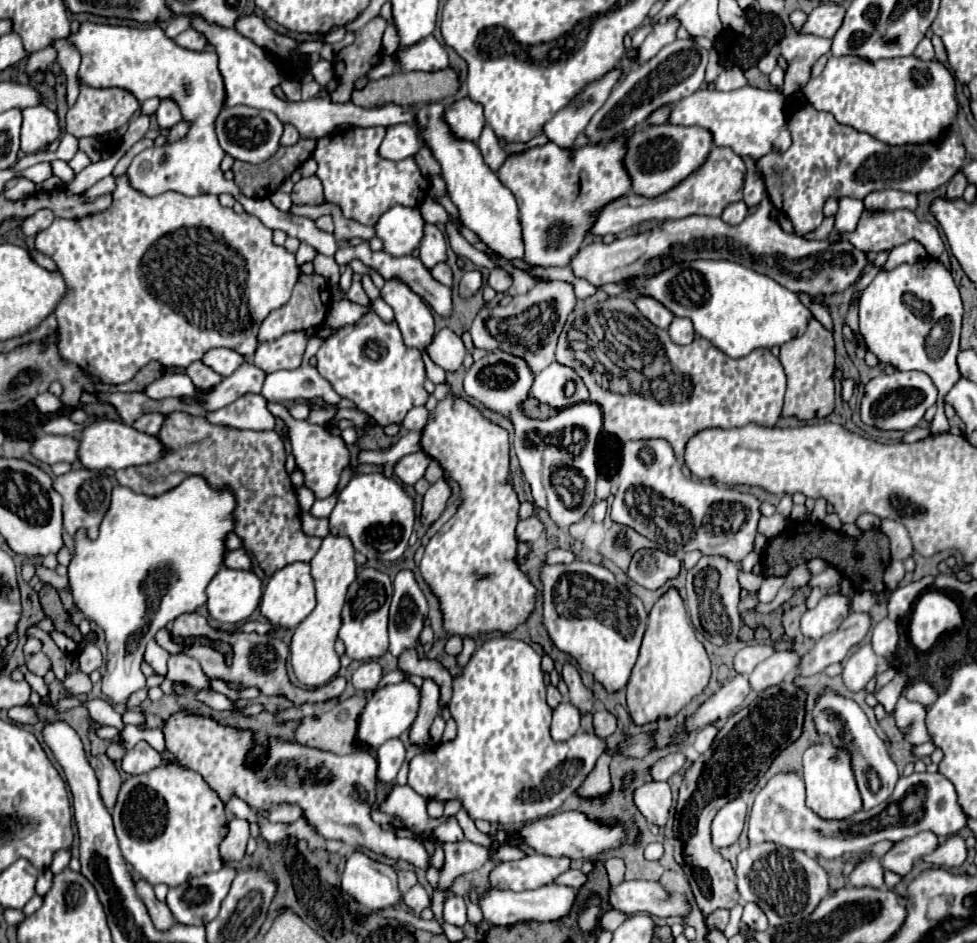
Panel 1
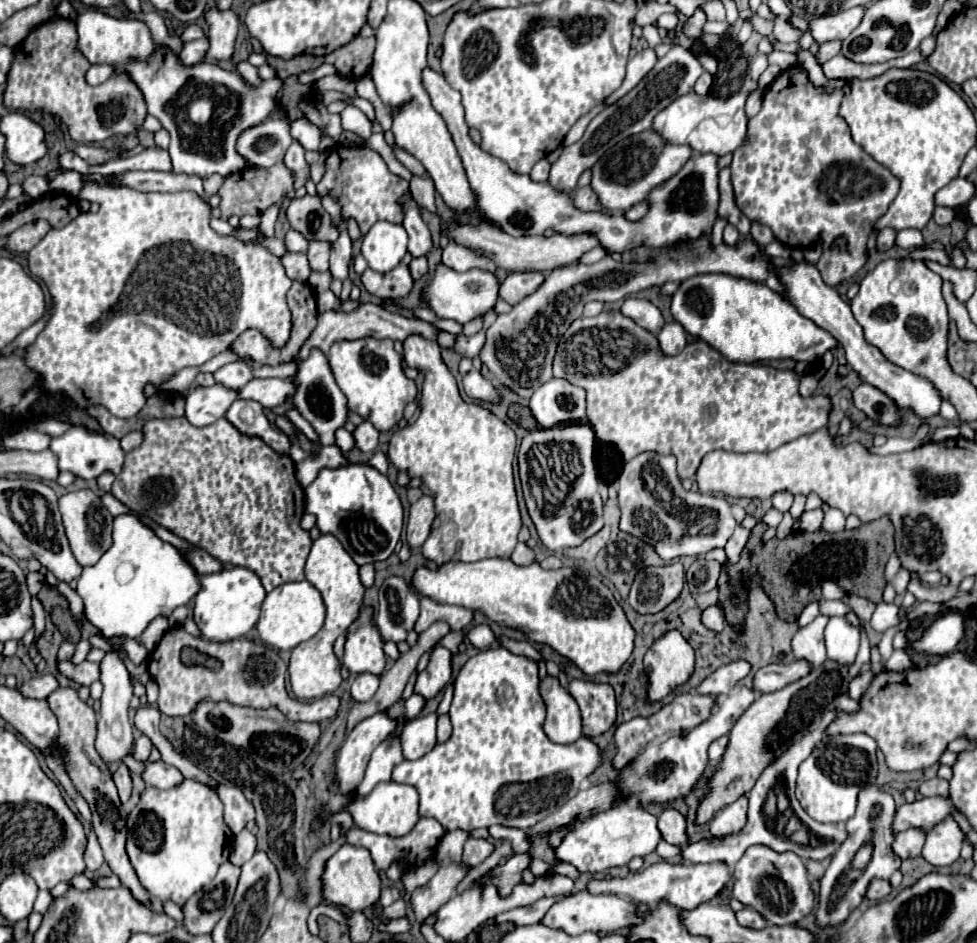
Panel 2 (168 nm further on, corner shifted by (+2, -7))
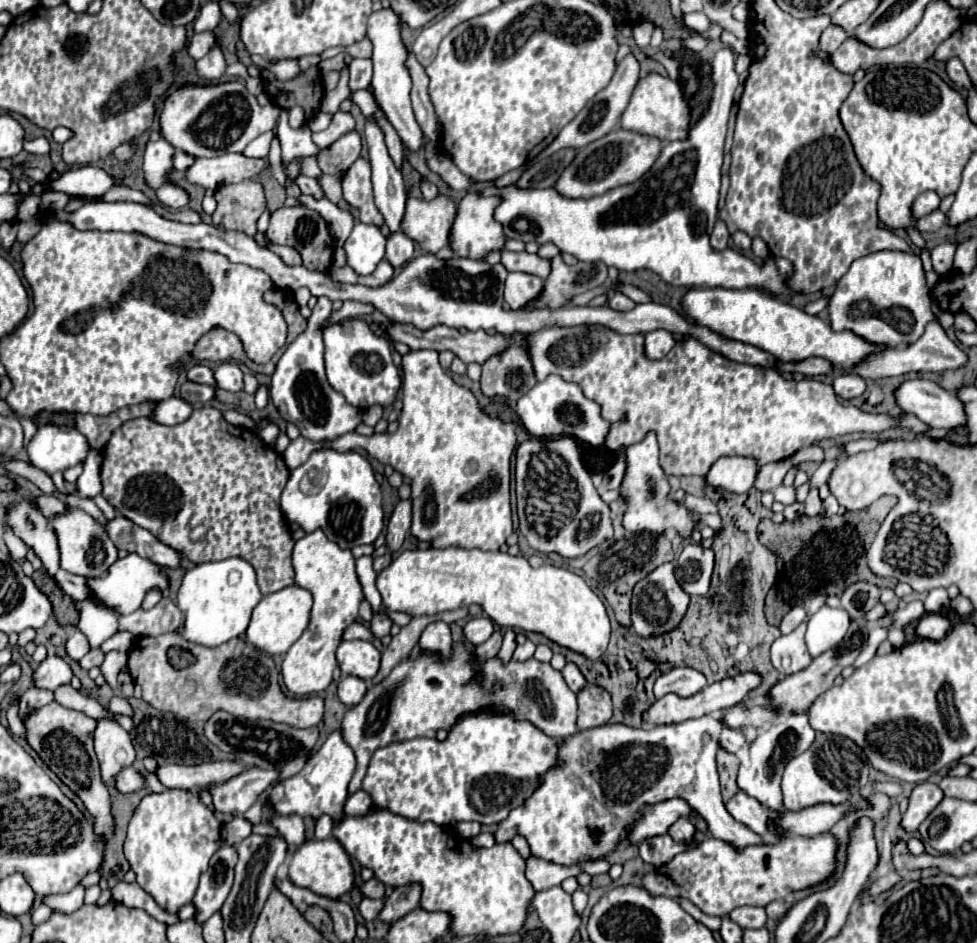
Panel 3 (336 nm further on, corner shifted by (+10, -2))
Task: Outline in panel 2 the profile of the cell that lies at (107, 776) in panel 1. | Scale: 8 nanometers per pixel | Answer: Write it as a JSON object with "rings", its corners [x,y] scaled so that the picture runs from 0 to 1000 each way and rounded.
{"rings":[[[124,809],[124,811],[114,820],[114,824],[116,824],[118,832],[120,832],[122,847],[124,847],[124,852],[128,854],[128,852],[132,849],[132,845],[134,845],[134,824],[132,824],[130,813]]]}

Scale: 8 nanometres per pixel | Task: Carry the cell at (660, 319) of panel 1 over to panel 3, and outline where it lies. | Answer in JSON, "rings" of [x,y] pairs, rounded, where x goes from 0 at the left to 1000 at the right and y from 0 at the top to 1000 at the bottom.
{"rings":[[[627,310],[625,318],[623,318],[623,327],[632,329],[632,331],[644,331],[644,329],[650,327],[650,320],[646,316],[642,316],[640,312],[636,312],[636,310]]]}

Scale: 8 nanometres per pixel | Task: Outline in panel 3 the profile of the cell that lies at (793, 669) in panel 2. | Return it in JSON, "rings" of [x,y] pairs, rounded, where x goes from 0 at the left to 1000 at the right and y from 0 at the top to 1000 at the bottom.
{"rings":[[[763,713],[763,715],[756,715],[752,719],[742,719],[738,723],[732,723],[728,727],[722,727],[718,734],[713,734],[707,740],[695,740],[691,736],[683,736],[677,742],[672,742],[664,751],[664,755],[658,757],[658,764],[660,766],[668,766],[668,768],[685,768],[685,766],[699,766],[699,764],[705,764],[705,761],[718,761],[718,759],[728,757],[728,755],[738,755],[738,753],[748,751],[750,747],[763,742],[765,740],[765,734],[771,732],[771,730],[775,730],[777,725],[779,725],[779,717],[777,715]]]}

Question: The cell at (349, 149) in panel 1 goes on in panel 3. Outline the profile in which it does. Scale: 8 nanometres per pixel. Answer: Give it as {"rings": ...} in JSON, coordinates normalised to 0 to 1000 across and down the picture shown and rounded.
{"rings":[[[376,168],[363,170],[363,174],[351,185],[351,210],[367,221],[367,231],[374,238],[394,238],[390,225],[382,214],[382,199],[380,199],[380,176]]]}

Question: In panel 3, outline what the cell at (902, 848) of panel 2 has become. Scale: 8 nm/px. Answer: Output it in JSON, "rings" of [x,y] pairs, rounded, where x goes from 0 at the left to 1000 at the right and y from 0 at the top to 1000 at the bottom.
{"rings":[[[939,831],[930,844],[930,857],[924,865],[924,878],[934,882],[951,865],[951,861],[965,848],[965,838],[959,831]]]}

